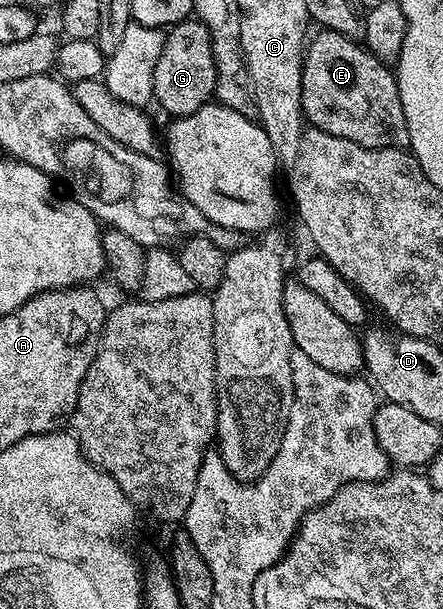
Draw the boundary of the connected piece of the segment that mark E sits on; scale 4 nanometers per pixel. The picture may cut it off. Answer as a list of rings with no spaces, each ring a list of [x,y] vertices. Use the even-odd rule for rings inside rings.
[[[323,28],[309,38],[302,59],[302,112],[305,120],[315,129],[323,129],[332,135],[340,135],[352,143],[360,143],[369,149],[397,149],[410,140],[408,123],[404,119],[404,107],[400,103],[397,76],[391,66],[370,54],[365,44],[336,31]]]

